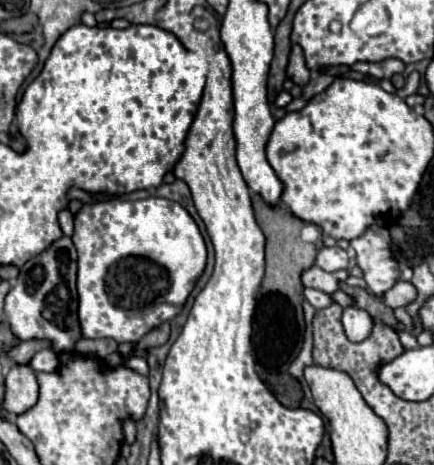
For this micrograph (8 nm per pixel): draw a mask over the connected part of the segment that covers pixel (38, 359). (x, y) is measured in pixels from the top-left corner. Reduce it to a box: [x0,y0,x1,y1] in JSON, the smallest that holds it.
[31,349,59,371]

